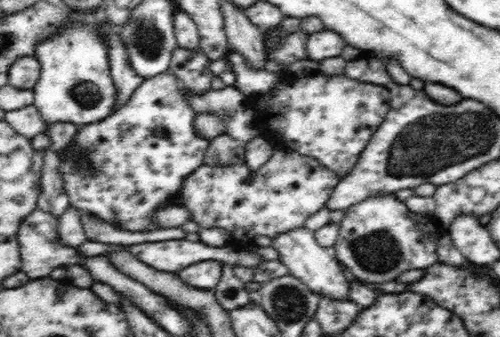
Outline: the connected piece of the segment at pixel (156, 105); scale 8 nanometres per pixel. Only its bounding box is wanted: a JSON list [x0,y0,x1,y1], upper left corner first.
[59,71,210,232]

